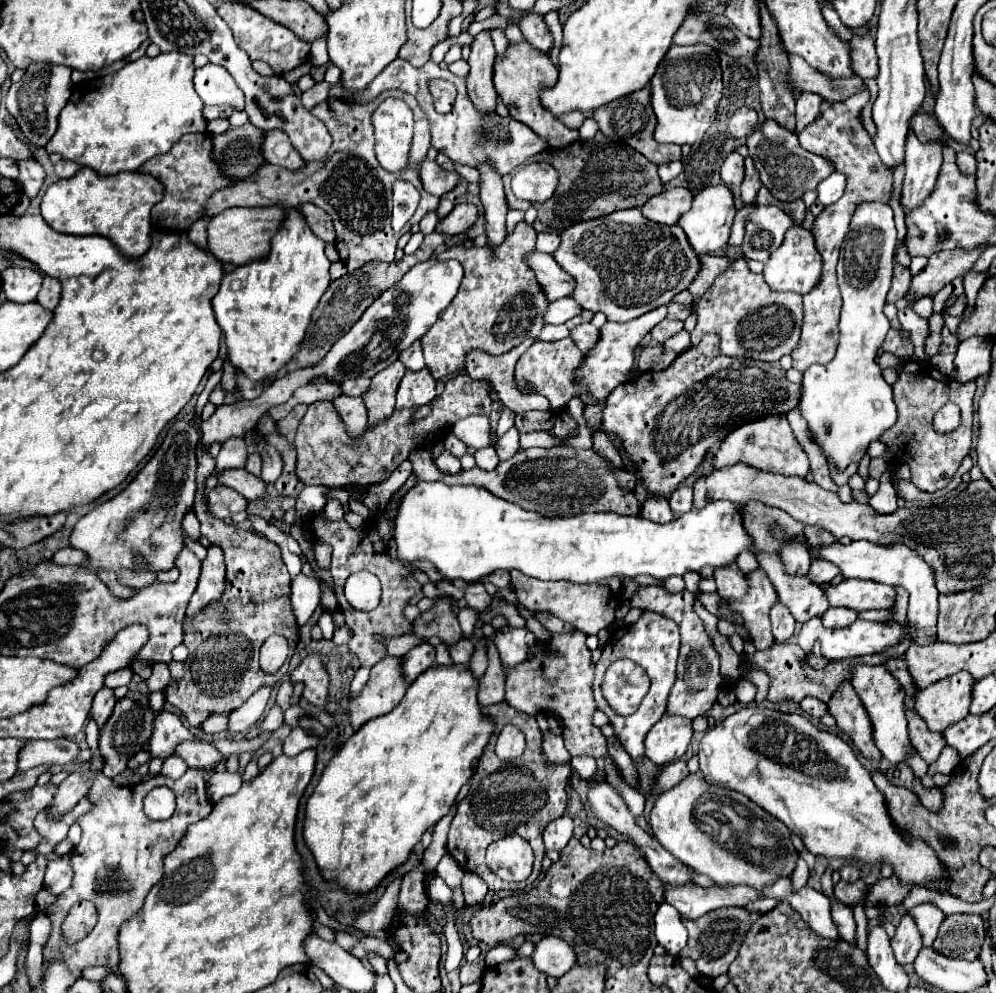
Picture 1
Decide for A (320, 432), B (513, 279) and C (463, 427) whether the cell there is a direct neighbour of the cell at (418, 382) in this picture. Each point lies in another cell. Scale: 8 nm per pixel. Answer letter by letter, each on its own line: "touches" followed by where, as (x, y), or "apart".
A: touches (406, 408)
B: touches (430, 374)
C: apart

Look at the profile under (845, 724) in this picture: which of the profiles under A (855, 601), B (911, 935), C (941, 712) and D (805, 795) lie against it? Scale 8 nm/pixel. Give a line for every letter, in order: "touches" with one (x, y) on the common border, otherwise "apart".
A: apart
B: apart
C: apart
D: touches (852, 745)

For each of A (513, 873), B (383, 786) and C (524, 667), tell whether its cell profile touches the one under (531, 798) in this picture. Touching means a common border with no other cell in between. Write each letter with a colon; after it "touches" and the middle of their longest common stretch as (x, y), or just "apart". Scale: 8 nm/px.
A: touches (497, 874)
B: touches (492, 731)
C: touches (515, 708)

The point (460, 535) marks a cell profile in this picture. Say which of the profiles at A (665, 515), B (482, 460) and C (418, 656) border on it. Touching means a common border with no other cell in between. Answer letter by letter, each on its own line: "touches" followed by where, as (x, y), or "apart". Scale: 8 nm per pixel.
A: touches (655, 522)
B: apart
C: apart

